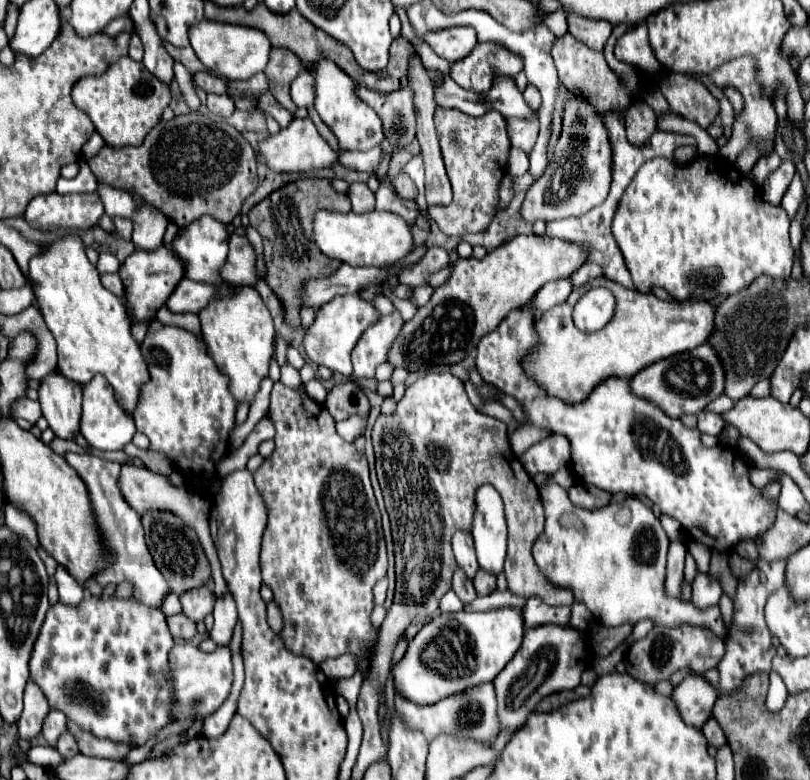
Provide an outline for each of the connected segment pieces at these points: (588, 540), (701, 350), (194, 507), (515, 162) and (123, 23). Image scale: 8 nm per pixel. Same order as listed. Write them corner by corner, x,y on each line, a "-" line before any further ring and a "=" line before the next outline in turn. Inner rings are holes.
550,481
540,495
546,511
546,529
532,547
534,559
554,585
572,589
574,601
586,605
596,623
606,627
638,623
642,619
650,619
654,625
664,627
688,623
704,625
726,639
726,629
716,605
700,611
692,603
674,599
666,593
666,555
670,539
652,509
640,499
624,501
630,517
622,521
622,515
618,515
612,505
596,511
574,507
566,489
554,481
=
700,345
700,347
696,347
696,349
688,351
688,353
678,353
678,355
672,355
668,359
662,359
662,361
656,361
656,363
644,367
642,371
638,371
630,379
630,389
632,389
634,395
656,403
670,417
680,417
684,413
694,413
696,415
724,391
724,369
722,369
716,353
712,353
710,345
=
122,465
122,473
120,473
120,491
124,493
124,499
142,515
144,511
148,509
168,509
172,513
176,513
178,517
182,517
200,537
202,545
204,545
204,551
210,559
210,565
212,565
212,579
214,579
214,593
216,597
220,597
222,593
226,593
226,581
220,573
220,563
218,563
218,555
216,555
216,549
212,545
212,539
210,539
210,531
208,531
208,509
212,505
210,497
204,495
202,491
194,489
194,487
174,487
168,483
166,477
162,475
156,475
148,469
138,469
138,467
130,467
130,465
=
510,149
508,157
508,177
518,179
528,171
528,155
522,149
=
120,17
120,19
112,21
112,23
108,25
108,29
104,29
104,33
108,33
108,35
116,35
118,31
132,31
132,29
134,29
134,25
132,25
130,17

